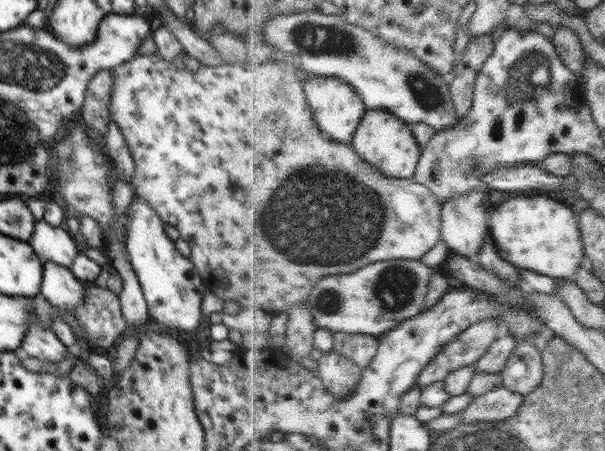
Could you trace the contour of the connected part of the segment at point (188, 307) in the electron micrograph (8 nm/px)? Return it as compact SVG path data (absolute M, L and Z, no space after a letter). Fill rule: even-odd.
M133 193L125 224L126 257L139 280L149 316L167 332L194 334L202 322L202 298L207 292L190 258L177 249L177 242L164 233L165 223L139 194Z

